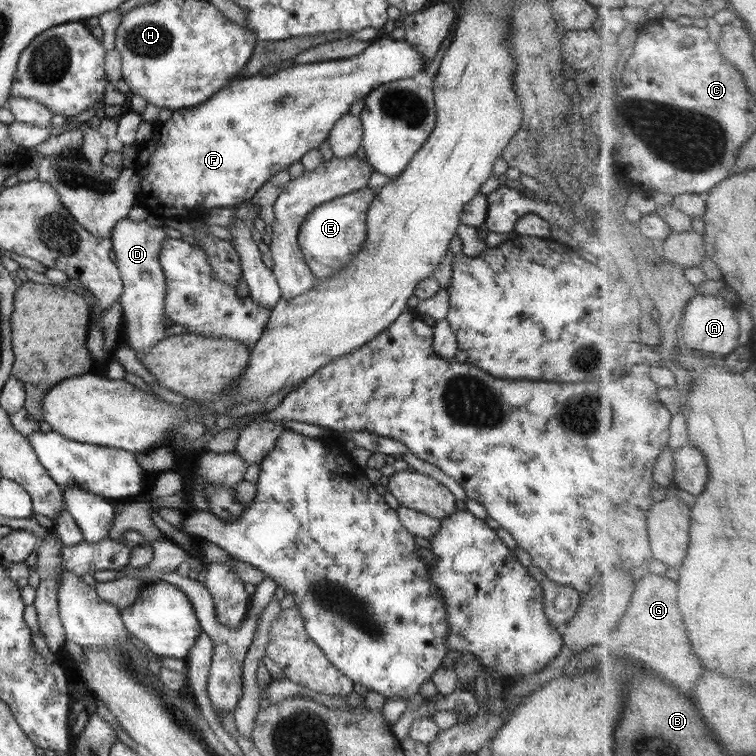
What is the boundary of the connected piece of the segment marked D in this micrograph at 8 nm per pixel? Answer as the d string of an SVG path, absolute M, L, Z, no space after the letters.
M127 217L114 226L110 239L116 253L116 267L123 280L123 291L119 298L123 318L121 337L138 356L145 348L164 340L167 337L166 330L171 326L164 310L166 277L159 260L162 243L168 236L163 226L150 226L148 222L138 222Z

